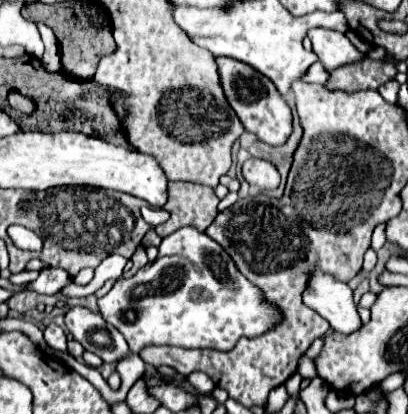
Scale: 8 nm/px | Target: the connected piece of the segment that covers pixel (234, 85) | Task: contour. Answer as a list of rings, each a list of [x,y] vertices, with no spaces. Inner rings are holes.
[[[218,56],[216,64],[220,70],[220,84],[224,88],[226,100],[232,106],[232,110],[238,114],[244,128],[256,134],[262,142],[268,142],[272,146],[284,144],[292,132],[292,114],[284,98],[276,92],[276,86],[272,84],[272,80],[268,80],[266,76],[260,76],[256,68],[248,68],[248,64],[240,64],[240,60]]]

